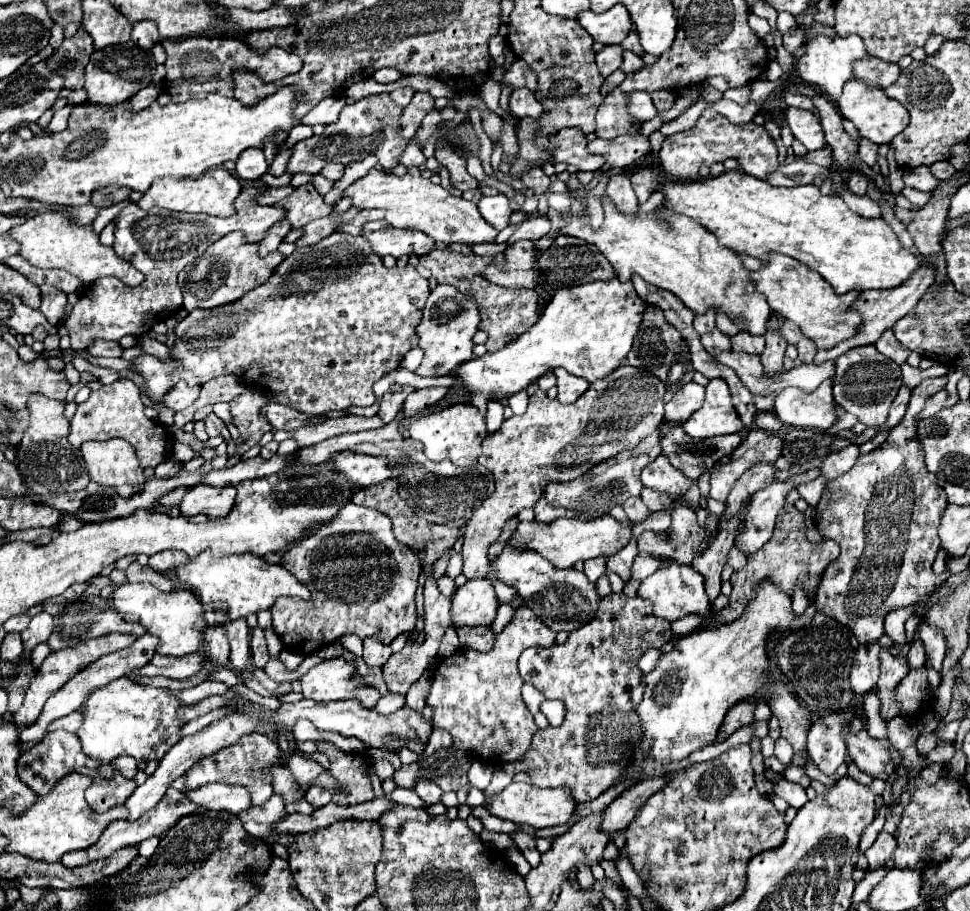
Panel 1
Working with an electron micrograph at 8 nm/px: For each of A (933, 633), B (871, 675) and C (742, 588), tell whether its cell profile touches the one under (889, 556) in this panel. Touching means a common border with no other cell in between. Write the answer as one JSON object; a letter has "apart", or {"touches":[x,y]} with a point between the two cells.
{"A":"apart","B":{"touches":[871,642]},"C":{"touches":[830,562]}}

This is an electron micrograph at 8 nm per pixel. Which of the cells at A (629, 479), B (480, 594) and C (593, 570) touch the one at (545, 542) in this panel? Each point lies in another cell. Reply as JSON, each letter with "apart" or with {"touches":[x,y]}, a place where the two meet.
{"A":{"touches":[591,520]},"B":"apart","C":{"touches":[595,557]}}

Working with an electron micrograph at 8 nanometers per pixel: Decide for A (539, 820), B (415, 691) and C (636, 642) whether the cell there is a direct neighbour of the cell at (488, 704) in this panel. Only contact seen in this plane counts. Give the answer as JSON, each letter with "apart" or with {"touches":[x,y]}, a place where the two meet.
{"A":"apart","B":{"touches":[429,689]},"C":{"touches":[521,653]}}

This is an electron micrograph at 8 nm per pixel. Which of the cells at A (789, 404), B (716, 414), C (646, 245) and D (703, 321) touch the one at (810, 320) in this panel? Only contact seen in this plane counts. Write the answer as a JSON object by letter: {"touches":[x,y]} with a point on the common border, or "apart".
{"A":"apart","B":"apart","C":{"touches":[760,292]},"D":"apart"}

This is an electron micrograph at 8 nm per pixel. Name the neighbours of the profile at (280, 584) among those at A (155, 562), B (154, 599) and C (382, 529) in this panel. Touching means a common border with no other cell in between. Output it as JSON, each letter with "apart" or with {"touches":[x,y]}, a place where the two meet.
{"A":{"touches":[180,566]},"B":{"touches":[201,606]},"C":{"touches":[290,597]}}

